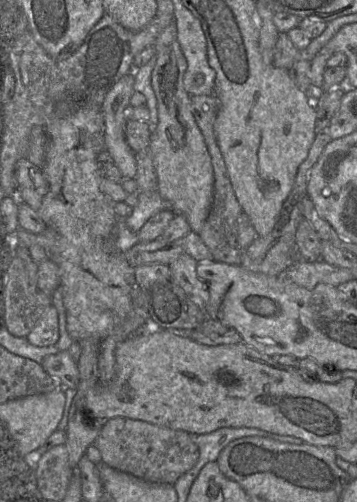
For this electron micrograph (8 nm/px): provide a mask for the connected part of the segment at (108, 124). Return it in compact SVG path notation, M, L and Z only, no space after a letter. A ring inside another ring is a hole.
M134 70L124 75L106 94L101 106L105 125L105 148L114 159L124 180L133 179L137 172L136 152L129 146L126 139L126 124L128 121L128 108L134 90Z

